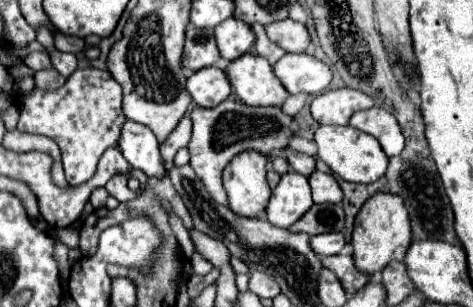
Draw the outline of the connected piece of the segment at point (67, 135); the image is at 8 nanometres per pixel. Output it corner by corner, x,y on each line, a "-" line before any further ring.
84,68
76,70
58,90
34,90
32,96
20,98
18,130
52,138
60,148
67,182
70,186
78,186
92,178
102,152
116,144
124,120
120,84
110,72

